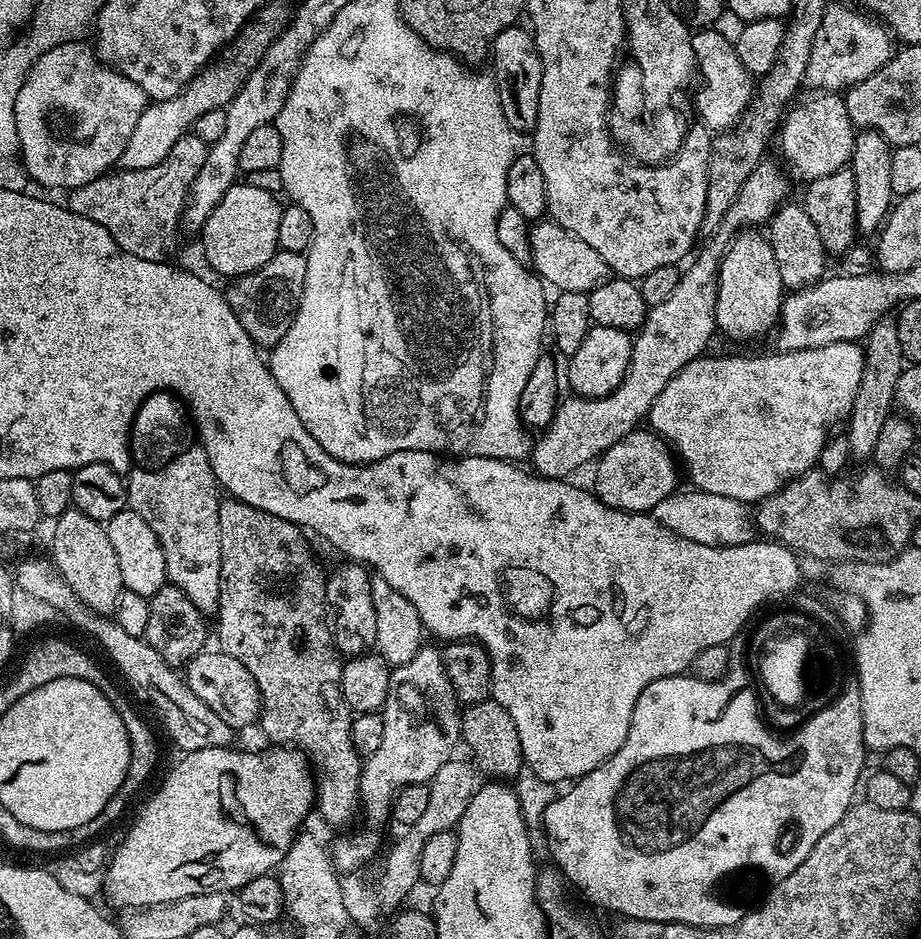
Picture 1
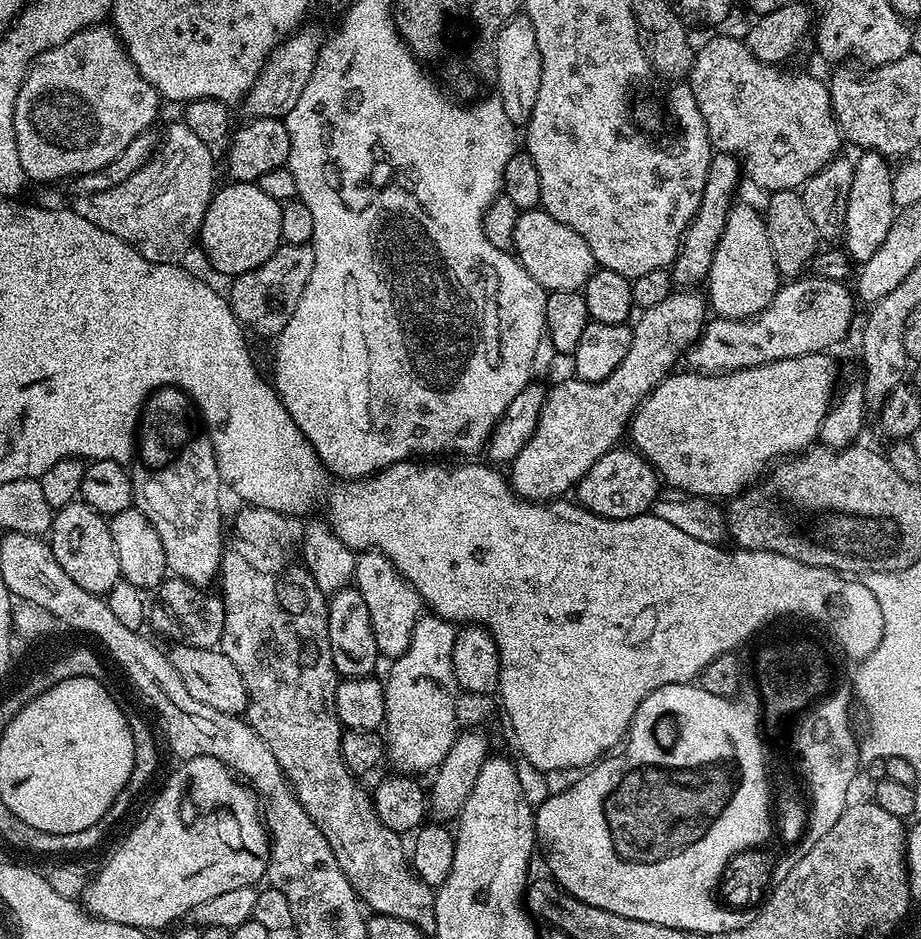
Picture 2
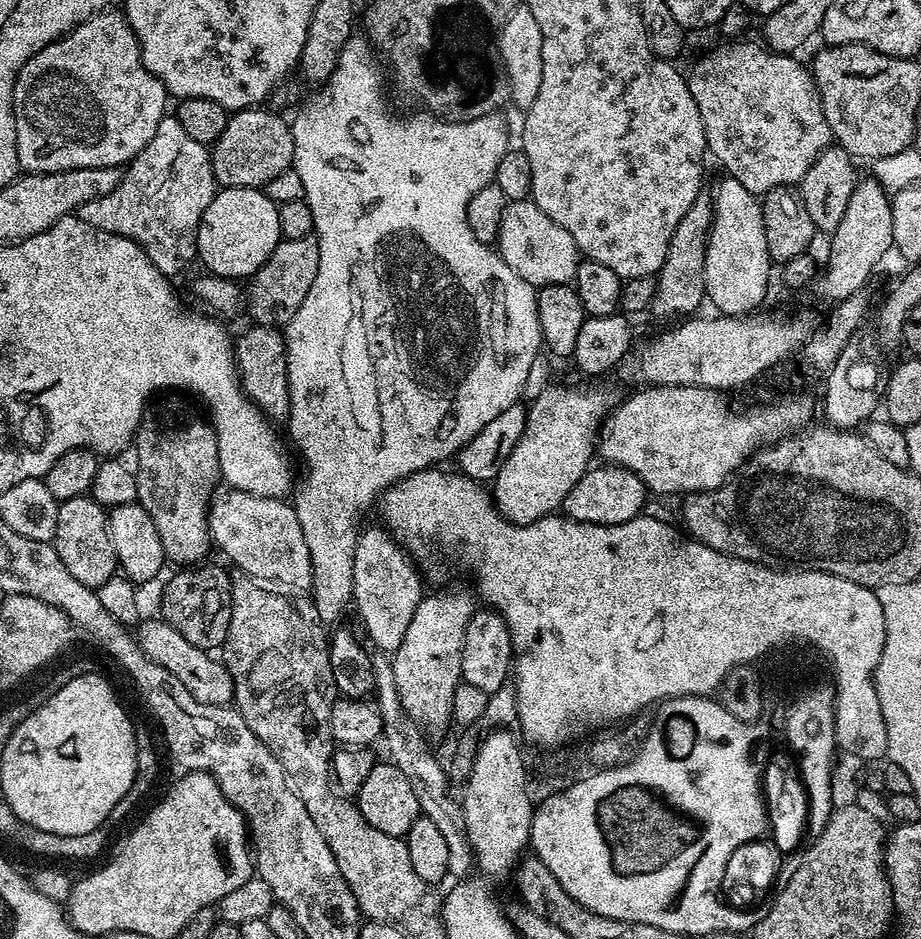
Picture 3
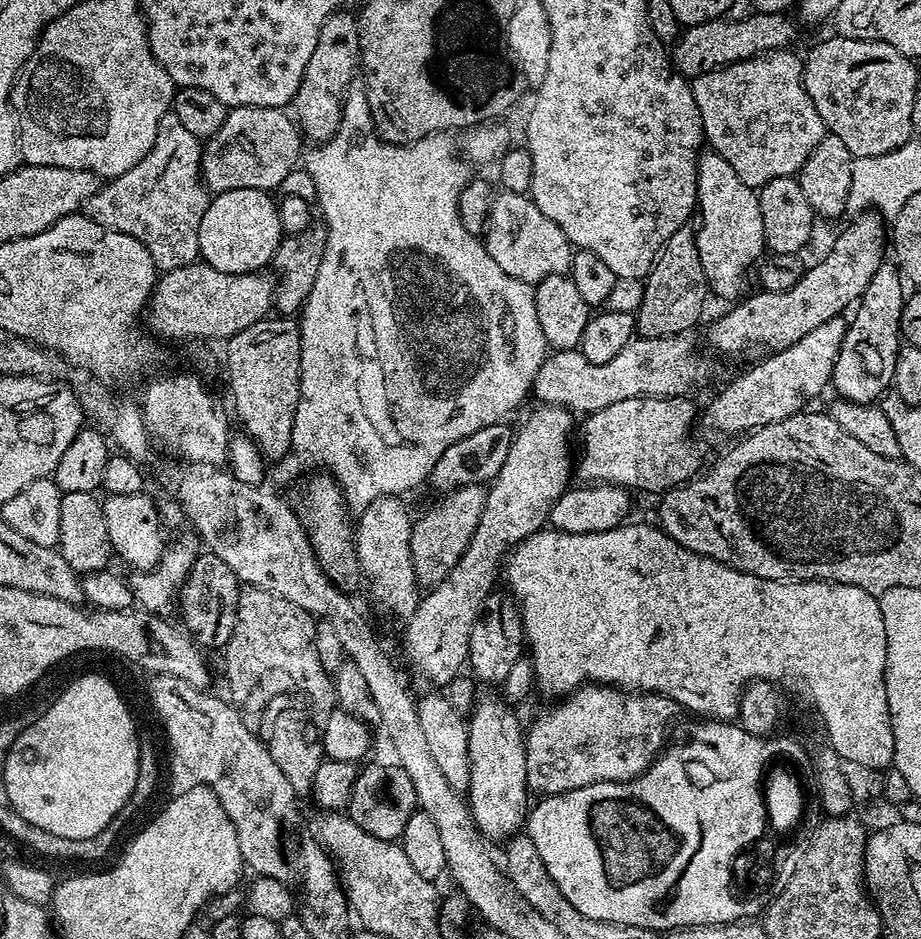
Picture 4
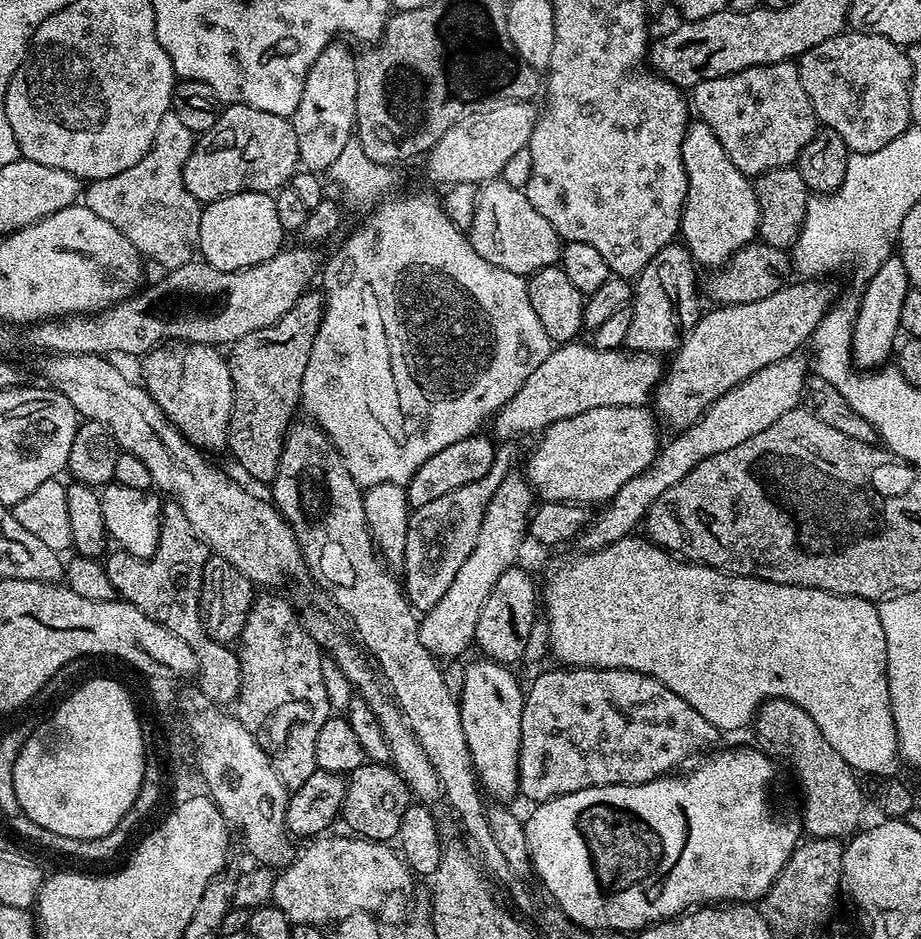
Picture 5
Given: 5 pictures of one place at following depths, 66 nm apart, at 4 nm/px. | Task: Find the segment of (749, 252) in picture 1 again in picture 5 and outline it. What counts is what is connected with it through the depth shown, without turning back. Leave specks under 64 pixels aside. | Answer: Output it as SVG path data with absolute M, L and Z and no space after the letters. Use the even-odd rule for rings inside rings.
M703 122L689 123L682 142L682 160L688 175L688 197L679 235L697 265L705 264L708 270L722 268L736 252L757 239L760 202L753 181L730 162L730 154L722 150L714 130Z

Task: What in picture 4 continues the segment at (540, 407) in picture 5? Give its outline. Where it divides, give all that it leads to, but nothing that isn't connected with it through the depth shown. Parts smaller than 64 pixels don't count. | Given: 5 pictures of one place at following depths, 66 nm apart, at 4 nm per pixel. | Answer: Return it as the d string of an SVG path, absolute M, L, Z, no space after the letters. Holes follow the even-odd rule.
M695 335L640 336L634 338L610 362L588 362L578 350L552 352L532 383L540 404L557 404L573 414L597 412L614 402L639 396L682 396L704 384L716 364L707 360L696 345Z

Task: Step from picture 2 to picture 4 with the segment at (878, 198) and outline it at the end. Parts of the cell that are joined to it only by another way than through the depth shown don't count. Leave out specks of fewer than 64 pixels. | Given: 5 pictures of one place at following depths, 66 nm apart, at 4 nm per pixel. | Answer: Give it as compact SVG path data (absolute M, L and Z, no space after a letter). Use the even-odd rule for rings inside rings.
M864 210L853 216L856 217L837 234L832 249L813 268L811 265L790 290L756 290L756 293L745 295L709 326L709 342L724 356L740 356L744 348L781 352L786 346L794 346L798 338L810 334L810 330L822 326L822 322L830 322L830 318L847 313L886 260L886 224L880 213Z

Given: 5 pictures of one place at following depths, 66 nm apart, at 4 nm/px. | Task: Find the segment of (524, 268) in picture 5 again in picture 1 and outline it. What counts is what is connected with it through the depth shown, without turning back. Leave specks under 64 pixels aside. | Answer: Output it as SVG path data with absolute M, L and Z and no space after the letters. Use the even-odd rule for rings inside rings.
M551 218L541 219L531 225L529 234L529 249L532 252L531 267L537 276L549 289L556 288L557 293L562 292L591 292L603 280L609 279L610 273L606 262L582 238L570 234L561 224Z

